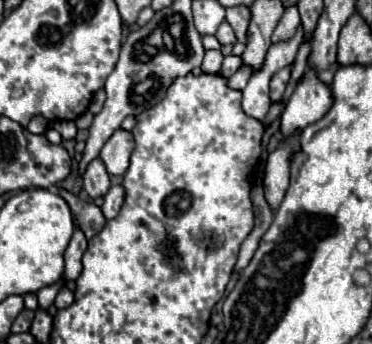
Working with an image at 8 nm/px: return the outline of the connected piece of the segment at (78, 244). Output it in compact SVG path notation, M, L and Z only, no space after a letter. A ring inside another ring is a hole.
M75 228L75 234L65 250L65 274L63 274L63 280L65 282L71 282L71 280L77 280L77 276L81 274L81 256L87 248L87 240L83 236L83 232L79 228Z

